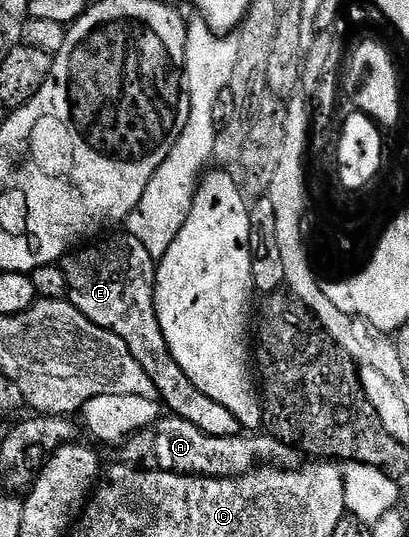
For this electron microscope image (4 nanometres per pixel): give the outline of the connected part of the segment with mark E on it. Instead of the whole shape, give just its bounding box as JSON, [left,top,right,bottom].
[61,234,241,438]

